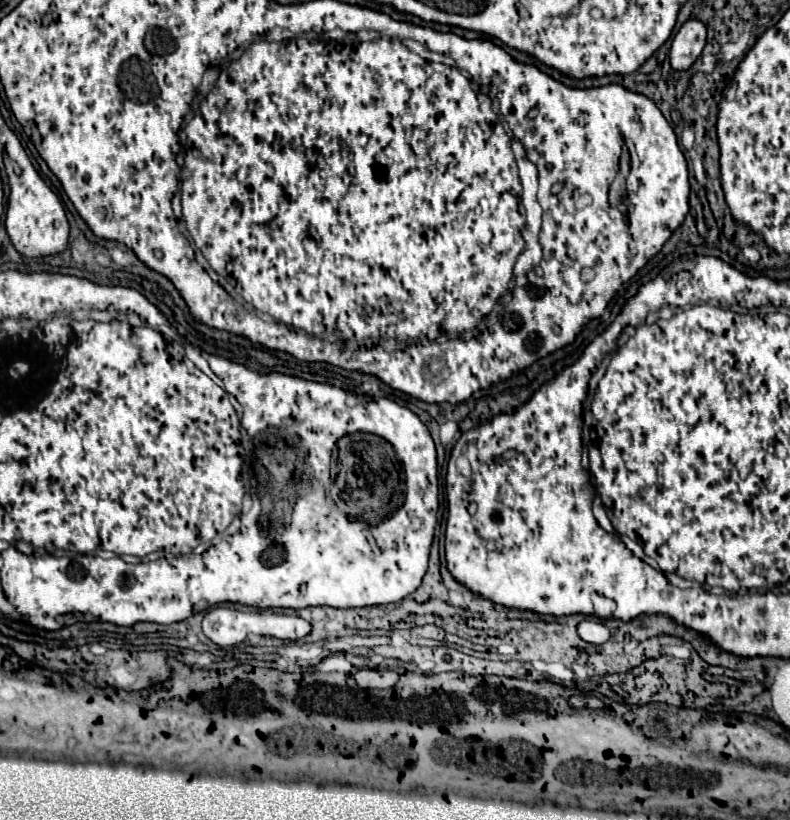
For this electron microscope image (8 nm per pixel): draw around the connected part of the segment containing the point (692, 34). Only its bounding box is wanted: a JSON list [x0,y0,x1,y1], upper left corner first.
[670,19,706,71]

